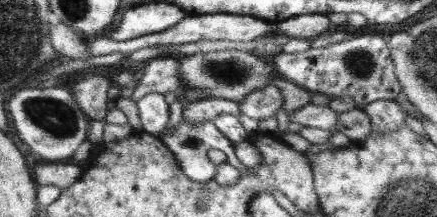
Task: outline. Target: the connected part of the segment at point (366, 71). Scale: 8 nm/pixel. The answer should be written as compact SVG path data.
M360 35L351 40L331 43L305 52L281 52L270 56L276 72L283 79L308 91L322 92L331 98L351 96L357 109L376 100L397 100L402 86L394 73L394 64L388 44L381 36Z

